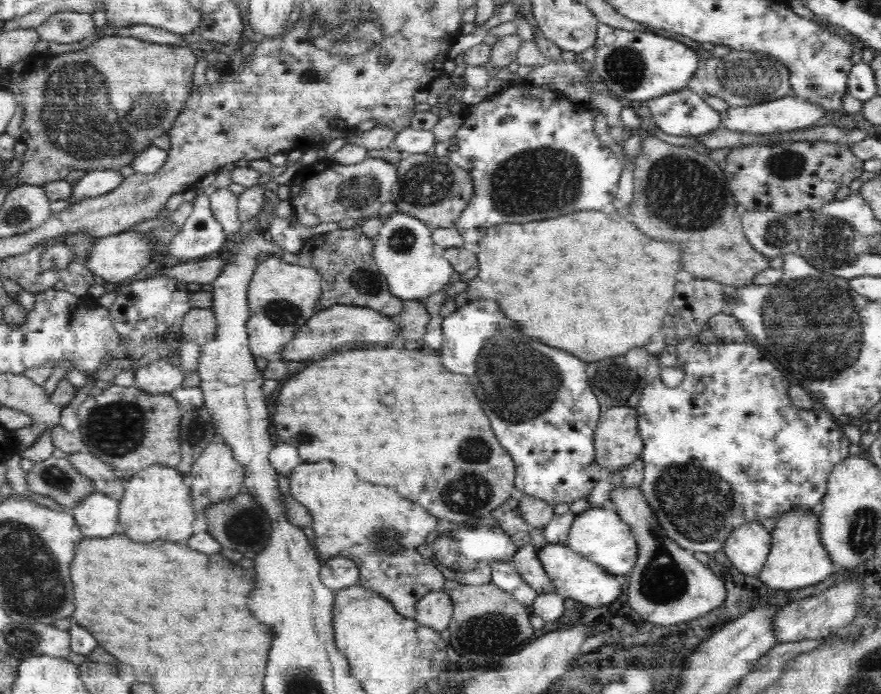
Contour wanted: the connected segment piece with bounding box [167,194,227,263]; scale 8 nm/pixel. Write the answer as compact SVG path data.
M205 194L199 195L194 201L194 210L188 216L182 230L175 235L167 246L168 258L176 259L176 263L195 261L214 252L220 252L226 240L227 237L222 231L222 226L214 219L214 213L210 209L209 196Z

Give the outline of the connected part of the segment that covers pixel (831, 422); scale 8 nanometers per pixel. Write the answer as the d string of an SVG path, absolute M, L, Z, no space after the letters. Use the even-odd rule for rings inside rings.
M686 338L676 345L668 345L662 354L651 355L647 364L647 385L642 389L639 403L635 406L638 415L638 430L644 441L641 454L644 459L645 470L640 484L642 493L650 502L650 507L656 512L660 526L668 532L676 544L689 552L715 553L723 548L725 540L735 528L749 522L762 522L764 518L777 518L785 515L789 510L802 507L804 510L819 508L826 496L827 482L830 471L836 463L848 458L850 441L844 435L841 425L833 416L821 409L806 410L793 405L786 390L791 385L782 372L778 372L772 362L763 356L761 350L754 343L746 342L718 342L717 344L703 344L698 339ZM678 366L684 371L684 378L680 386L668 388L660 379L660 372L666 367Z

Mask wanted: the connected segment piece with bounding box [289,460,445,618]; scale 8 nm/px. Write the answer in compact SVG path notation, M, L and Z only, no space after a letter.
M330 460L301 464L289 476L290 492L312 515L312 530L317 538L315 548L322 560L341 556L349 558L359 568L357 584L379 594L394 605L395 611L404 618L413 618L417 602L428 592L442 589L445 578L433 561L419 551L428 538L436 534L439 517L432 516L422 506L398 496L392 488L374 486L370 482L358 480L354 472L346 466L336 466Z

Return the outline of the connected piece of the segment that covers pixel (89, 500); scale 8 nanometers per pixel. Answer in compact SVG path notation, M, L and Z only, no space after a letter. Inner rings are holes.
M87 494L71 509L86 538L106 538L123 532L118 518L119 501L108 495Z

